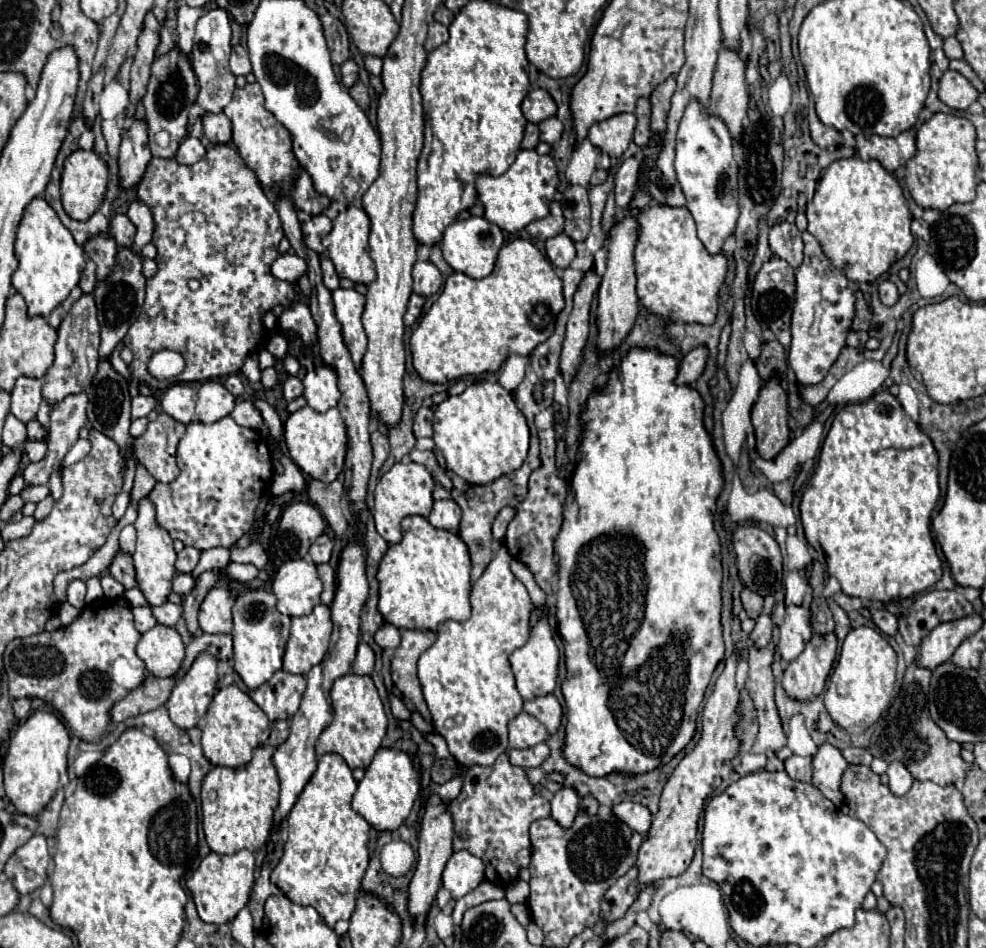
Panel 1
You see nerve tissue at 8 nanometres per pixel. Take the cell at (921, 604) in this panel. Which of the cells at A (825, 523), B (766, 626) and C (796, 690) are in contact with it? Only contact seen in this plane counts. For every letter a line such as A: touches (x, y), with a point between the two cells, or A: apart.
A: touches (922, 592)
B: apart
C: apart

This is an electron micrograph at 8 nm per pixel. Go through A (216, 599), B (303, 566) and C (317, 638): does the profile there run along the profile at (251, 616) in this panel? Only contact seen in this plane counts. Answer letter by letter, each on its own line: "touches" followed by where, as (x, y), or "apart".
A: touches (232, 614)
B: touches (276, 604)
C: touches (286, 643)

